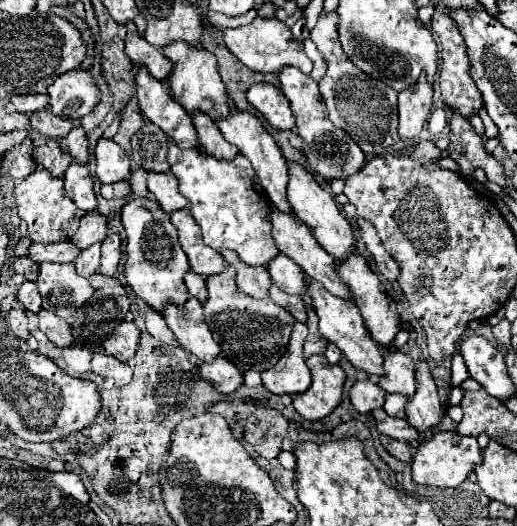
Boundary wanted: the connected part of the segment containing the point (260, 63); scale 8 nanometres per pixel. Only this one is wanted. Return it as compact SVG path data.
M257 16L251 24L239 28L225 28L223 42L231 54L235 54L247 68L255 72L279 72L283 66L297 66L301 72L309 74L313 64L303 52L303 42L295 40L291 30L277 18Z

